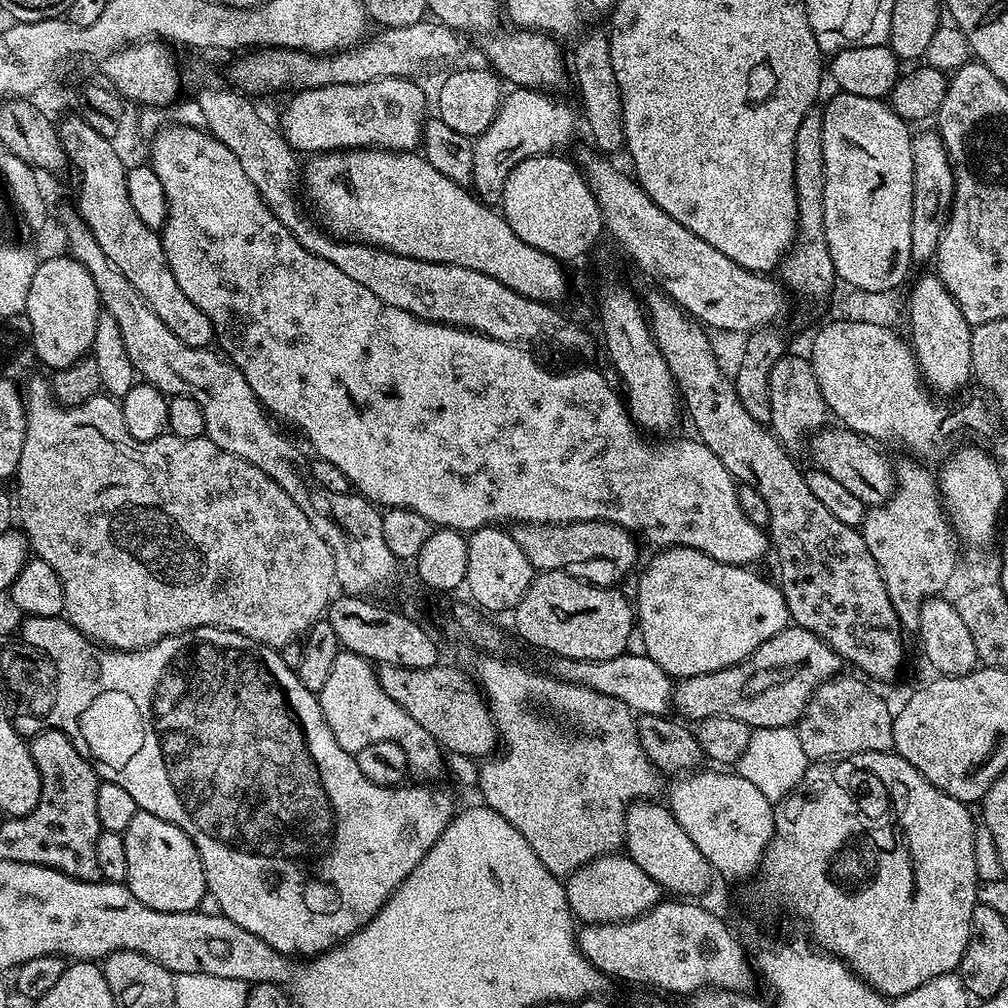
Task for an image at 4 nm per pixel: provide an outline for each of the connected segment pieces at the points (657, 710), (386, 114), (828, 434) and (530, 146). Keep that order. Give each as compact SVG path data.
M629 650L622 656L605 660L575 660L565 656L555 657L551 662L551 675L578 686L586 686L590 690L598 690L600 694L610 694L610 698L618 698L633 714L640 716L668 716L674 704L674 680L658 662L654 662L646 654L635 656Z
M381 76L379 80L374 82L362 82L361 84L339 84L338 86L322 86L321 88L306 88L295 93L296 96L284 108L284 113L280 116L278 121L278 128L287 140L292 149L299 150L301 153L307 154L323 154L326 152L335 152L337 150L355 150L357 148L378 148L390 152L411 152L419 149L422 144L422 137L424 134L424 125L426 123L426 115L424 111L429 111L430 100L424 97L422 89L416 85L417 81L412 78L405 78L402 76Z
M825 426L811 437L812 460L819 471L830 474L841 486L846 486L850 494L858 497L865 506L885 504L896 491L896 474L893 461L887 460L881 449L865 437L851 432L843 426Z
M519 86L513 87L511 89L512 93L505 95L503 97L500 110L496 117L494 118L494 122L490 124L490 126L485 130L483 134L475 137L474 143L472 145L472 149L474 150L474 174L472 175L471 187L474 189L475 195L479 197L479 199L483 200L485 204L489 206L496 206L503 201L504 191L506 190L506 182L510 178L510 174L514 170L514 166L518 166L518 162L526 162L526 158L534 158L535 156L547 156L549 154L555 153L557 150L564 150L560 148L564 148L568 143L571 142L572 139L576 136L576 116L578 120L578 112L571 108L570 105L567 104L564 100L559 100L556 97L556 94L553 94L548 90L537 90L535 88L521 88Z

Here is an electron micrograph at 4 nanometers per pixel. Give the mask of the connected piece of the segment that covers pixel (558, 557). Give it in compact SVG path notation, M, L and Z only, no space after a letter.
M576 522L574 524L518 524L511 529L514 542L522 546L522 554L530 558L533 569L540 572L559 572L561 570L575 569L575 564L586 564L590 560L610 560L618 564L622 569L628 570L635 566L640 552L636 549L638 540L633 533L617 524L606 524L604 522Z

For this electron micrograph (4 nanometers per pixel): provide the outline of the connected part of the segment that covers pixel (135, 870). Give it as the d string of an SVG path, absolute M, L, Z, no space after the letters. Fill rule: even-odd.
M137 811L130 826L123 832L126 842L126 866L128 878L126 886L146 906L163 912L194 912L197 911L204 897L208 883L204 877L202 858L191 838L181 828L158 818L149 812Z

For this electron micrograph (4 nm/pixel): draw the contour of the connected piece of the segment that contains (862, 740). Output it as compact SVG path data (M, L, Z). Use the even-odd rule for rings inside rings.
M841 674L828 680L810 698L798 721L802 750L806 750L809 761L828 762L860 752L886 752L892 748L893 709L888 709L887 702L860 680Z

